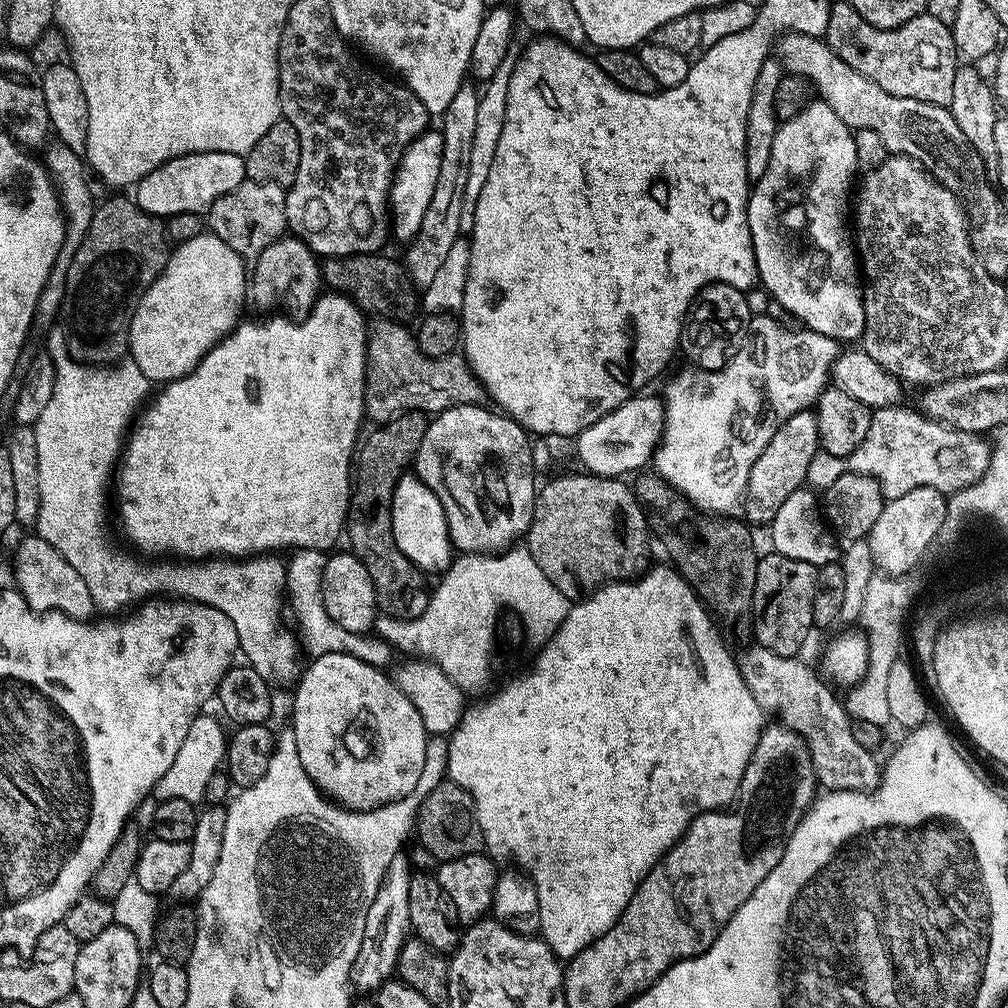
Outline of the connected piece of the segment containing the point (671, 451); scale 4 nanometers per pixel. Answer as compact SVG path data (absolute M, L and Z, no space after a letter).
M761 287L749 289L745 296L747 298L748 309L753 317L748 322L747 335L743 342L738 346L731 358L726 362L726 366L722 366L716 372L707 372L704 368L695 366L687 366L662 391L662 399L664 402L664 434L660 438L660 445L654 453L655 475L662 480L667 480L671 487L675 488L679 495L688 501L693 509L701 508L701 513L715 514L718 516L731 517L732 512L741 507L744 503L744 491L746 490L746 482L750 478L750 466L754 466L754 462L758 462L758 454L762 454L762 450L766 450L766 446L770 442L770 438L774 438L774 430L778 430L778 426L782 426L782 422L786 422L786 418L790 418L794 414L811 409L815 405L816 399L825 386L829 383L832 363L835 362L838 355L837 341L826 338L817 332L807 330L799 330L800 332L791 332L788 328L783 328L778 321L772 316L760 316L764 313L768 304L770 305L770 297Z

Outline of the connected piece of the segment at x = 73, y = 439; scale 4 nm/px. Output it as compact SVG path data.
M60 328L49 334L46 352L58 367L54 394L50 394L50 402L34 426L40 499L35 531L74 566L101 613L123 613L127 604L155 597L156 591L164 587L168 591L165 593L173 597L195 600L226 614L234 622L236 643L242 656L244 652L248 659L247 667L254 669L273 689L291 689L298 679L298 644L295 639L280 636L276 629L280 624L280 599L283 601L286 596L285 561L280 561L276 554L260 554L243 562L212 558L207 562L184 562L181 568L176 564L160 564L164 562L155 563L158 565L154 568L143 568L126 553L111 548L104 529L104 499L110 496L110 477L117 471L130 425L138 409L149 399L150 381L131 362L93 366L77 360L70 348L68 352Z

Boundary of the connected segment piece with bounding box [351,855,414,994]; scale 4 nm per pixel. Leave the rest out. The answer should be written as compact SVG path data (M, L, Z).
M403 855L392 859L374 902L370 902L370 910L366 910L366 930L362 930L362 946L352 964L351 979L351 983L355 987L357 984L364 994L371 993L386 981L393 979L400 963L402 946L410 939L410 886L414 869L404 859Z

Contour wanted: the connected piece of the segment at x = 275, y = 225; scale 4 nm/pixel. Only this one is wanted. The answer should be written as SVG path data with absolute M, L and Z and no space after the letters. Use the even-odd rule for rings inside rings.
M243 179L235 188L228 189L226 194L215 197L206 208L206 224L212 235L222 238L234 254L238 254L245 262L255 262L270 246L270 242L285 235L286 222L286 188L274 182L254 182Z

